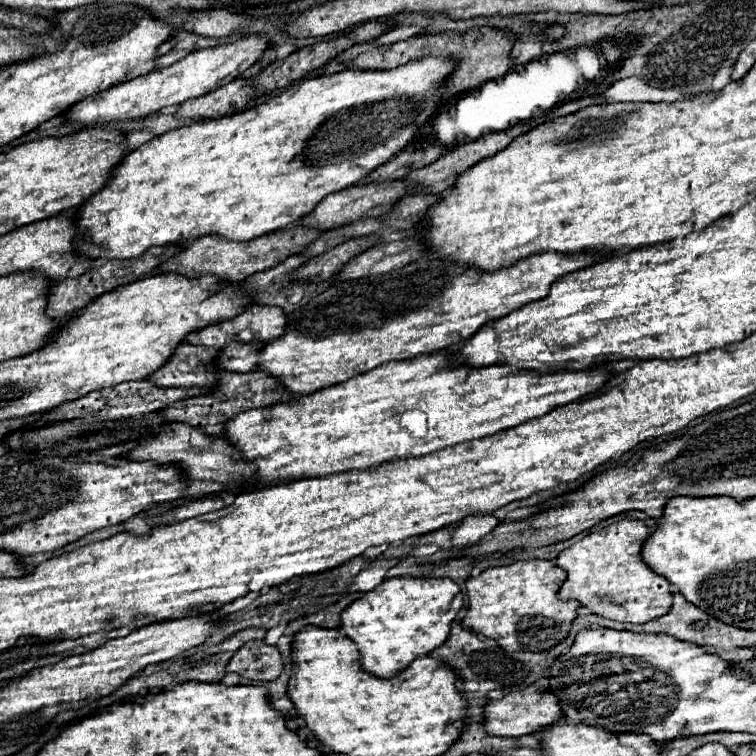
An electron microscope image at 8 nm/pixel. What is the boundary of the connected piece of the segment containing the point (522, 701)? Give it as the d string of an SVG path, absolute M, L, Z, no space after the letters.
M530 685L530 687L524 687L522 691L508 693L500 701L490 701L486 705L486 723L484 723L484 727L486 727L486 731L490 735L498 735L498 737L522 737L522 735L528 735L528 733L538 733L544 727L554 725L562 717L564 717L564 711L560 707L558 697L552 695L548 691L548 687Z

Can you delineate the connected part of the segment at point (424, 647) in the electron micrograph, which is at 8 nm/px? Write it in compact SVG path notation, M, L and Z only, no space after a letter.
M392 577L342 613L340 633L358 645L362 667L368 673L390 679L398 671L404 671L416 657L428 655L448 639L452 621L462 605L462 591L452 579Z

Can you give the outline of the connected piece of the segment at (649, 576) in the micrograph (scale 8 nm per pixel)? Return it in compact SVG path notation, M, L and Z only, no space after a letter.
M622 519L562 551L556 563L568 573L568 579L560 589L560 599L576 599L596 615L626 623L648 623L670 613L670 583L642 561L642 545L650 533L644 521Z

